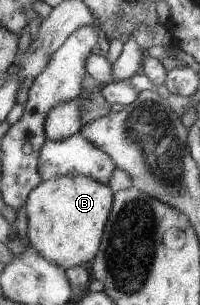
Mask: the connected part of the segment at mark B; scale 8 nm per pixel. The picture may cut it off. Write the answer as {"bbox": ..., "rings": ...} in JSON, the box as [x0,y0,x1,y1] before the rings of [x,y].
{"bbox":[24,175,113,269],"rings":[[[65,175],[42,180],[27,195],[24,204],[27,216],[26,236],[46,261],[64,269],[90,263],[101,243],[103,227],[113,203],[113,192],[91,177]]]}

